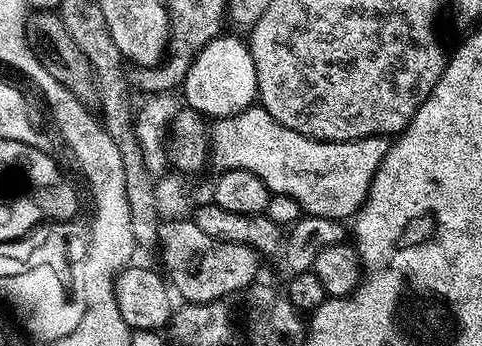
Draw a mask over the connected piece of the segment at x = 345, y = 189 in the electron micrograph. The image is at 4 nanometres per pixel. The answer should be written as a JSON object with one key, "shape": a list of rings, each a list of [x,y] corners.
{"shape":[[[252,106],[246,108],[244,112],[238,112],[235,116],[225,116],[214,121],[213,127],[209,132],[209,160],[212,165],[216,164],[216,169],[226,170],[229,168],[240,168],[241,170],[249,170],[253,174],[257,174],[257,178],[261,178],[261,182],[265,182],[265,186],[270,190],[272,194],[278,194],[279,192],[283,196],[288,196],[291,200],[296,200],[304,209],[302,210],[309,216],[320,216],[326,220],[338,220],[340,222],[354,217],[355,213],[363,207],[364,200],[367,199],[367,191],[371,189],[371,183],[375,177],[375,171],[379,169],[381,162],[385,154],[390,148],[390,141],[383,136],[370,136],[369,138],[361,138],[360,140],[310,140],[307,136],[297,134],[293,130],[289,130],[285,126],[281,126],[281,122],[274,120],[270,114],[264,110],[261,106]]]}

